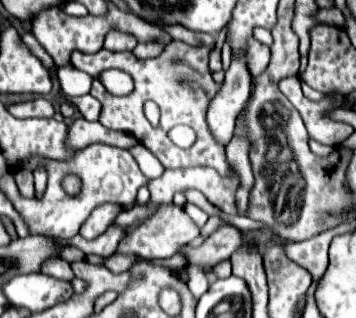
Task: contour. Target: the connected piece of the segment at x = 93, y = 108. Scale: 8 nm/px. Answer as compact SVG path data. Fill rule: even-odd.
M61 89L59 90L59 94L67 100L67 102L71 102L71 104L83 114L85 120L89 120L89 122L97 122L99 112L101 112L101 104L99 104L93 96L87 94L87 96L67 97L63 94Z

